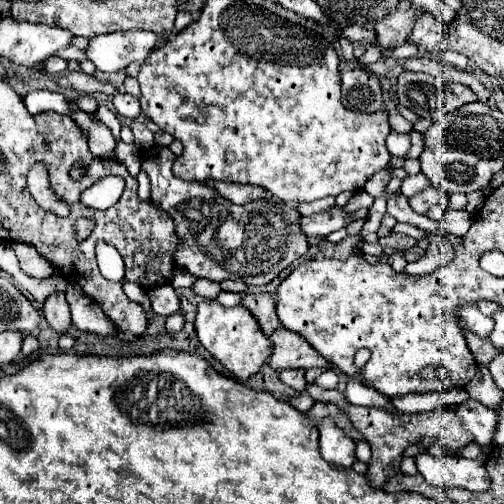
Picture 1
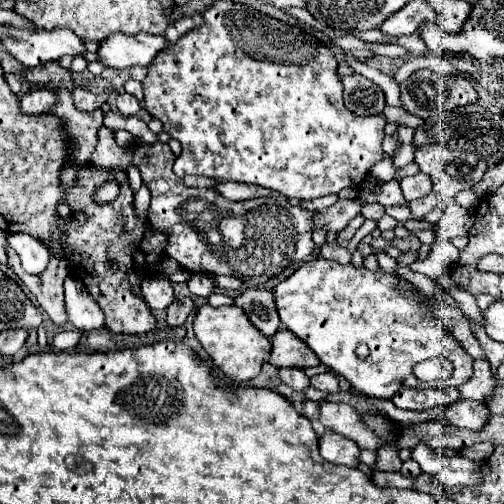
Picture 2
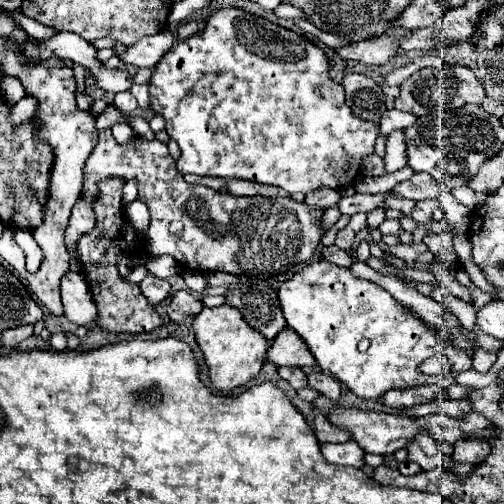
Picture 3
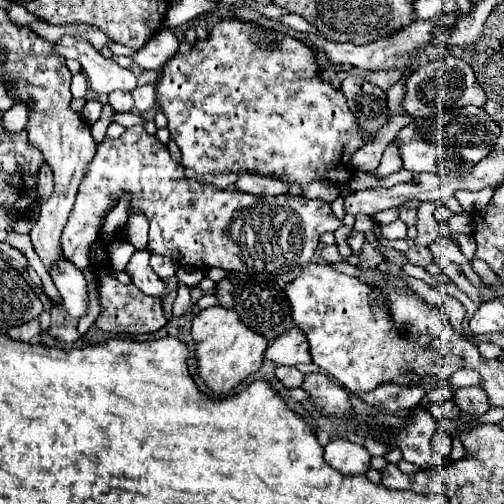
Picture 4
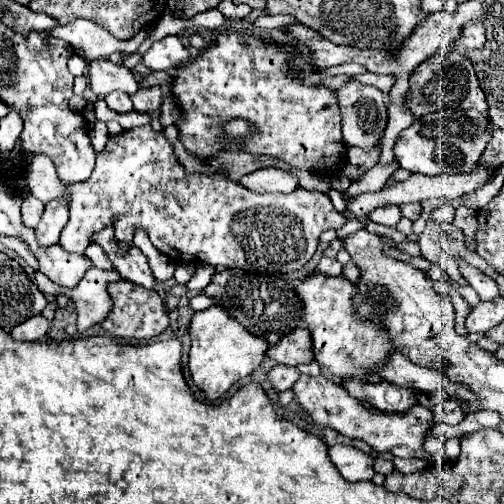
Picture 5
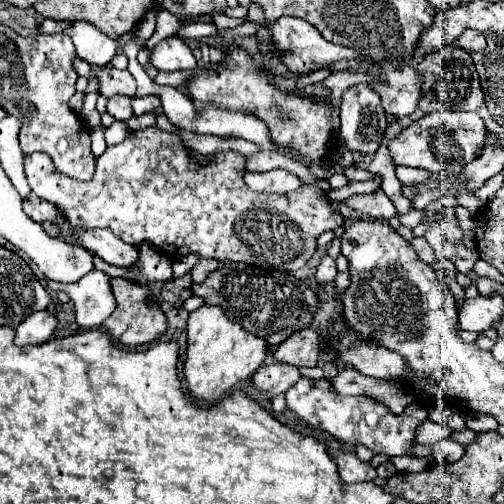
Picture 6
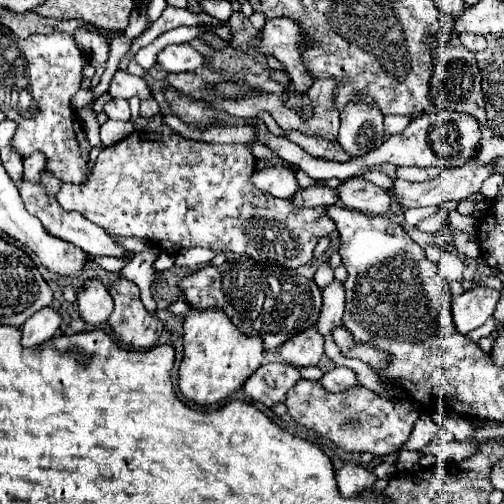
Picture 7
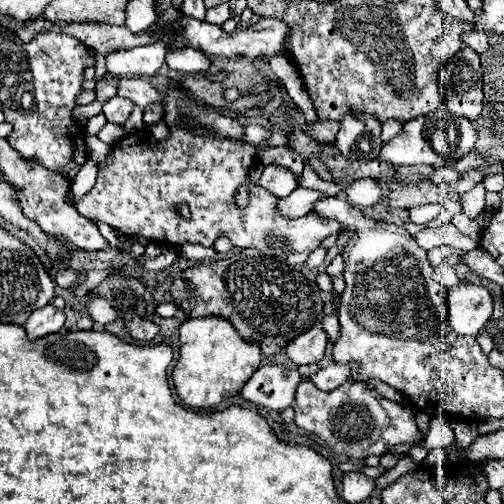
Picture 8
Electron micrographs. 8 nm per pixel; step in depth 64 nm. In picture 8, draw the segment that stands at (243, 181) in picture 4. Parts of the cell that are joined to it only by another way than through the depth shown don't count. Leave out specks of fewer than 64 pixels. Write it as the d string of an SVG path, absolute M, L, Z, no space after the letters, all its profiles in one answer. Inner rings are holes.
M270 164L270 166L264 166L262 170L260 186L278 198L284 198L298 186L298 178L288 168Z

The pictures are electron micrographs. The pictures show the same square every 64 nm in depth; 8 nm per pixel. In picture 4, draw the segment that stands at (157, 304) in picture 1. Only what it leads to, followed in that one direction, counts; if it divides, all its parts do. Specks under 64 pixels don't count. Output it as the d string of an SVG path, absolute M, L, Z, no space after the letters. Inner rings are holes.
M134 252L130 262L126 264L124 272L132 278L132 282L148 296L162 296L164 292L164 282L152 272L148 264L150 254L148 252Z

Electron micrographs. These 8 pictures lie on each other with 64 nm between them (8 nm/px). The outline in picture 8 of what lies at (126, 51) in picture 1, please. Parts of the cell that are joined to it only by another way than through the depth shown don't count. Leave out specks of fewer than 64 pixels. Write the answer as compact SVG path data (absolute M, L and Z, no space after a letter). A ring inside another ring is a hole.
M178 48L166 54L166 64L178 72L208 72L212 62L210 58L194 48Z

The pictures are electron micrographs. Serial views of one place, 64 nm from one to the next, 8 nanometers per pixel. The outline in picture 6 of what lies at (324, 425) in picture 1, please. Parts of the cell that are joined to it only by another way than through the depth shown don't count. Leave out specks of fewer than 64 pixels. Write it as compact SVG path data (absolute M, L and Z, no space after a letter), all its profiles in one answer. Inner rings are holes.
M338 452L338 474L344 484L354 482L372 482L376 478L376 470L368 462L360 462L356 454Z

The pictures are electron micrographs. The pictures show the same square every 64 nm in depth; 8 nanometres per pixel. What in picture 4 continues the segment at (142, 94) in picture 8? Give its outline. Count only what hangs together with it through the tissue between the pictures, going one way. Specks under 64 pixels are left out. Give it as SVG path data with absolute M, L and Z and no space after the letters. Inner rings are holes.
M62 36L54 50L64 58L74 58L82 64L84 74L96 94L110 94L114 90L132 92L136 88L136 76L132 70L120 68L114 60L104 58L82 38Z

